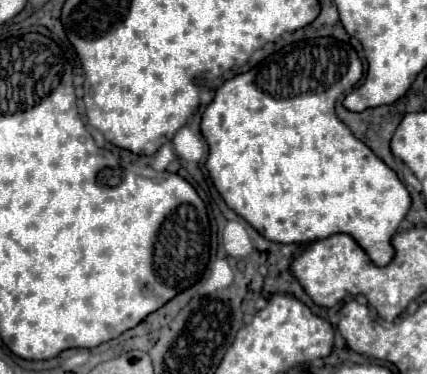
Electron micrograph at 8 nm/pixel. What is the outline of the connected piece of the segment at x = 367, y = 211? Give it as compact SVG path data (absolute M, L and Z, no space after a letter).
M315 38L315 40L301 40L301 42L281 48L279 52L265 58L257 68L251 68L245 74L233 76L221 88L217 88L213 102L207 106L207 110L203 112L203 118L201 118L201 134L209 144L209 156L207 156L205 166L209 170L213 186L217 188L217 192L221 194L225 204L233 212L237 212L241 218L245 218L263 238L267 238L271 242L281 242L281 244L307 244L307 242L313 242L319 238L327 238L329 234L343 232L343 234L349 234L367 252L367 256L371 258L371 262L375 266L385 266L393 258L391 238L397 232L397 226L401 224L401 220L405 218L405 214L411 206L411 196L409 196L407 188L399 182L397 174L391 168L387 168L385 162L379 160L361 140L357 140L351 134L351 130L345 124L341 124L335 116L335 100L341 94L349 92L359 82L361 76L363 76L361 60L347 42L341 42L335 38Z

